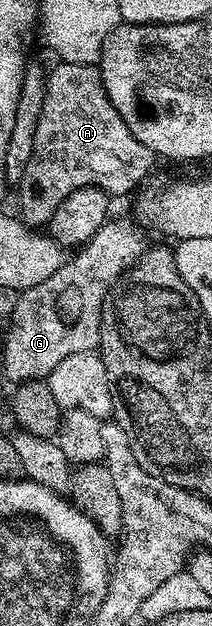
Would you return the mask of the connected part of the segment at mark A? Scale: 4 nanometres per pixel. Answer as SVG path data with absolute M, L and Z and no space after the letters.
M58 62L58 67L48 72L43 97L43 113L39 113L39 125L35 129L35 149L31 149L31 161L23 173L21 190L21 211L19 215L28 226L41 229L49 218L75 193L75 189L98 187L110 197L125 195L133 191L149 175L155 156L143 141L139 141L127 127L127 121L115 109L107 93L105 82L101 79L100 66L94 64L69 64Z

